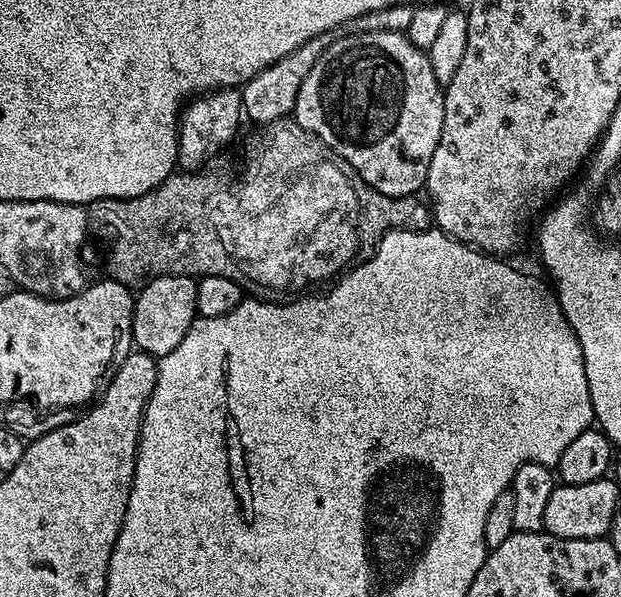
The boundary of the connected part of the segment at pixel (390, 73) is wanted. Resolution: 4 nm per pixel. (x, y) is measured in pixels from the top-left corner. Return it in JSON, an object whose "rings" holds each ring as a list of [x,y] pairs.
{"rings":[[[369,32],[368,34],[356,34],[343,40],[336,40],[334,45],[327,50],[312,66],[308,78],[304,80],[304,86],[300,88],[300,94],[296,100],[296,106],[292,113],[293,123],[298,124],[304,130],[316,134],[328,145],[332,152],[349,162],[352,167],[380,194],[389,196],[412,196],[423,191],[428,174],[428,166],[432,162],[432,154],[436,151],[436,144],[440,142],[440,134],[444,130],[444,88],[439,84],[436,74],[432,74],[432,62],[429,55],[423,49],[418,48],[404,32]]]}

